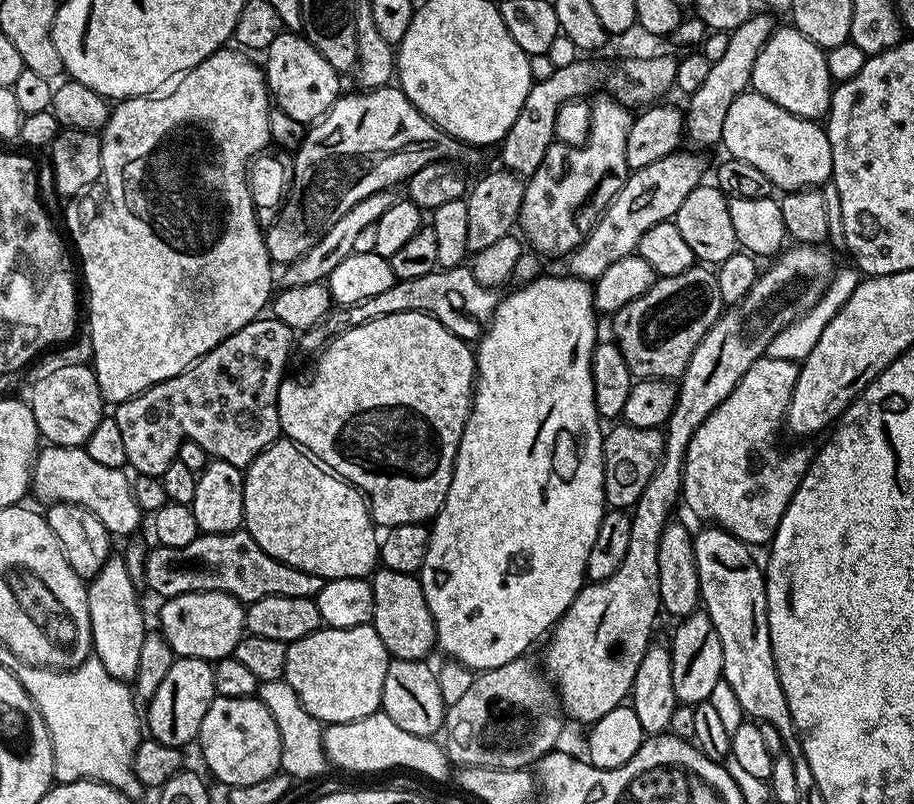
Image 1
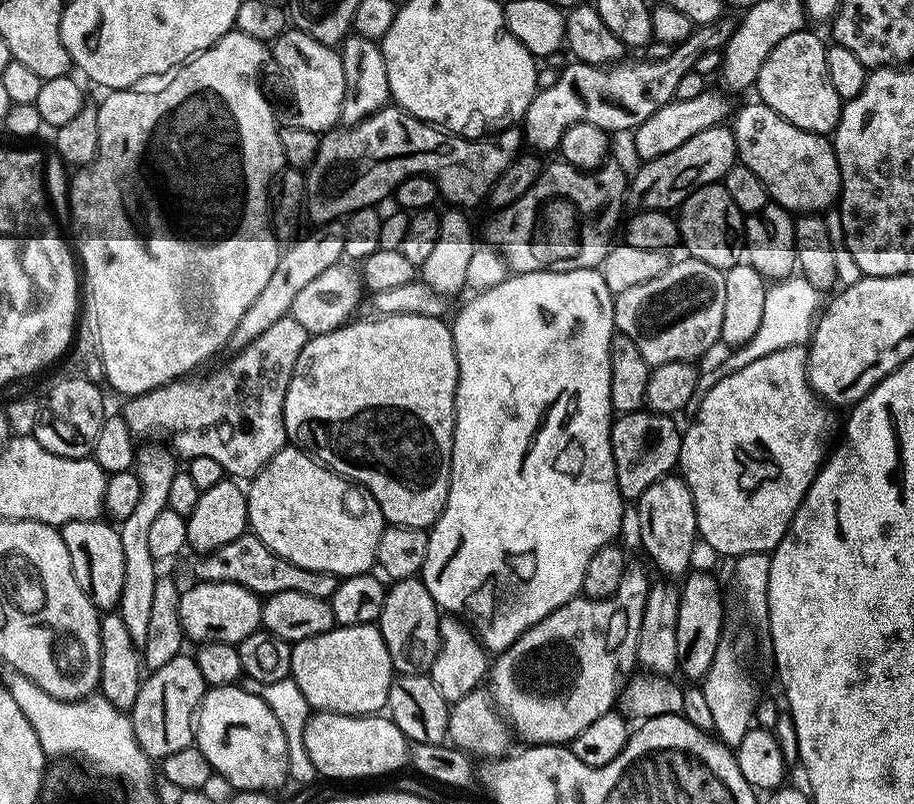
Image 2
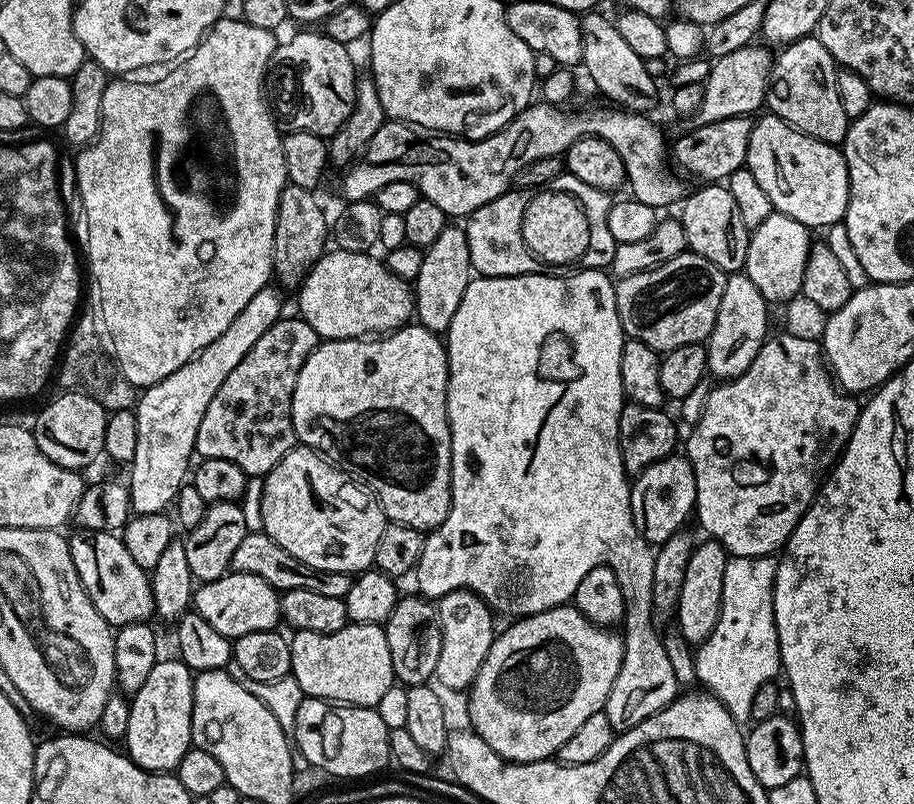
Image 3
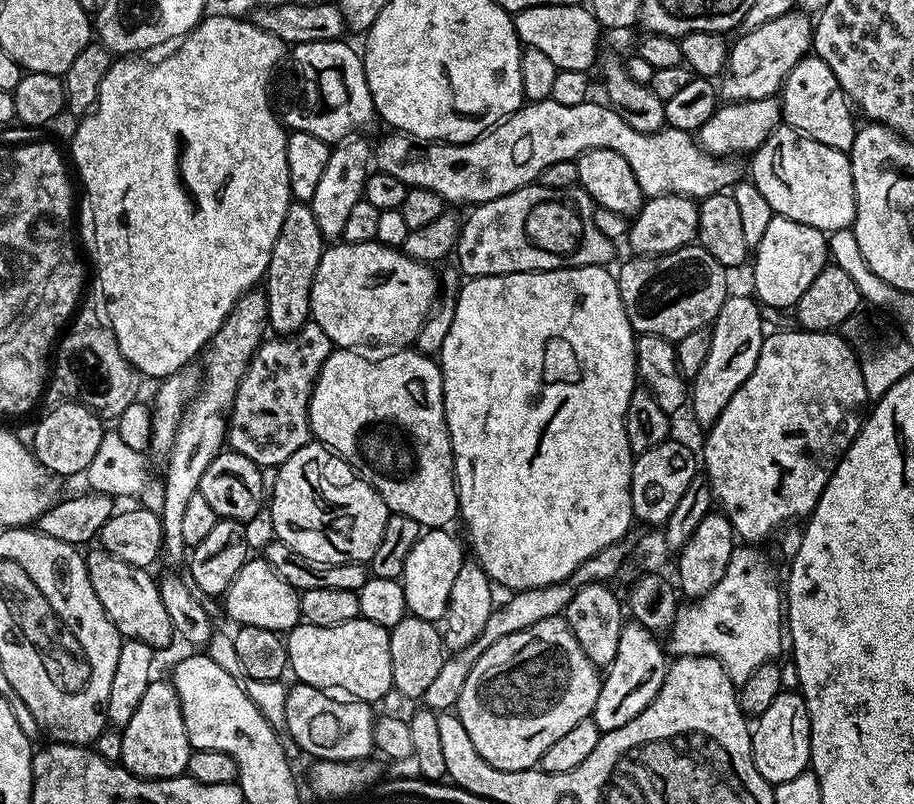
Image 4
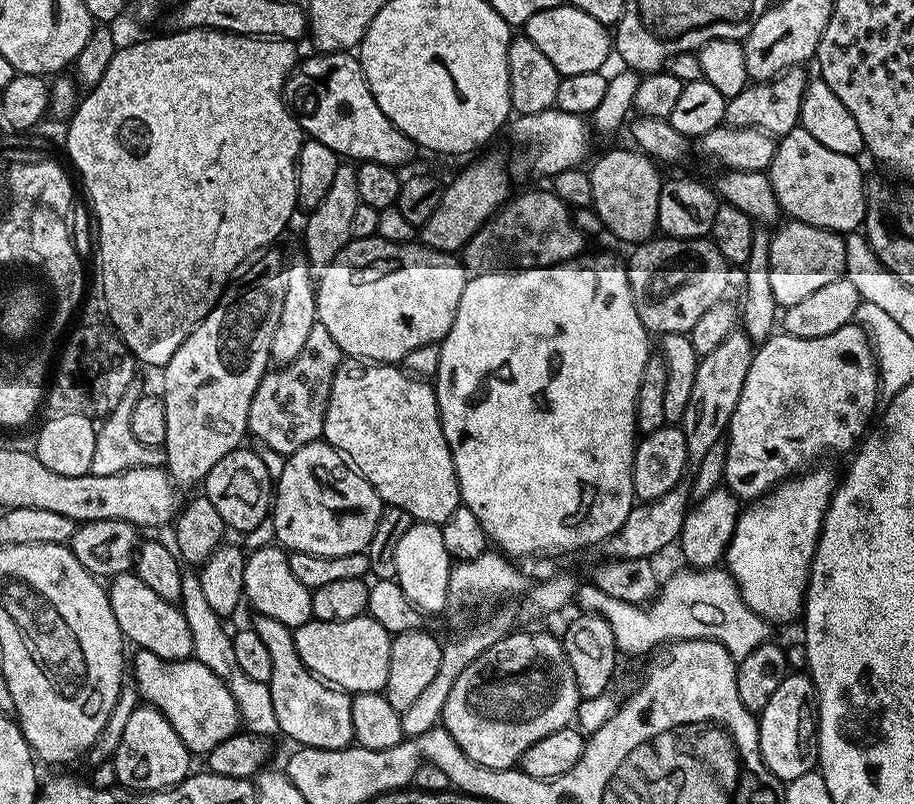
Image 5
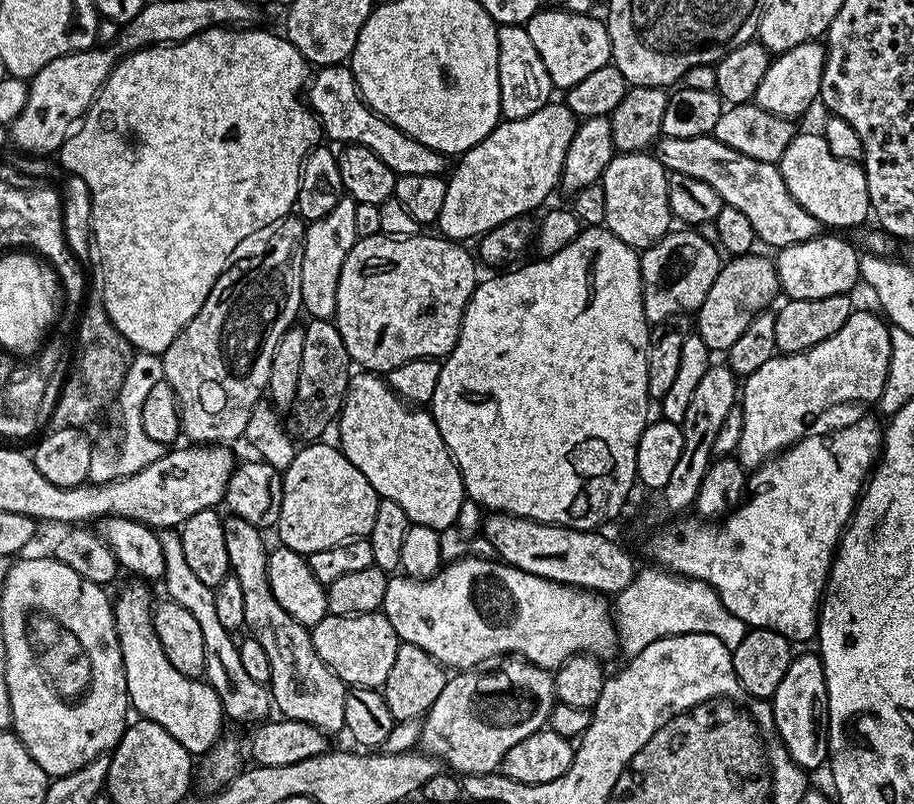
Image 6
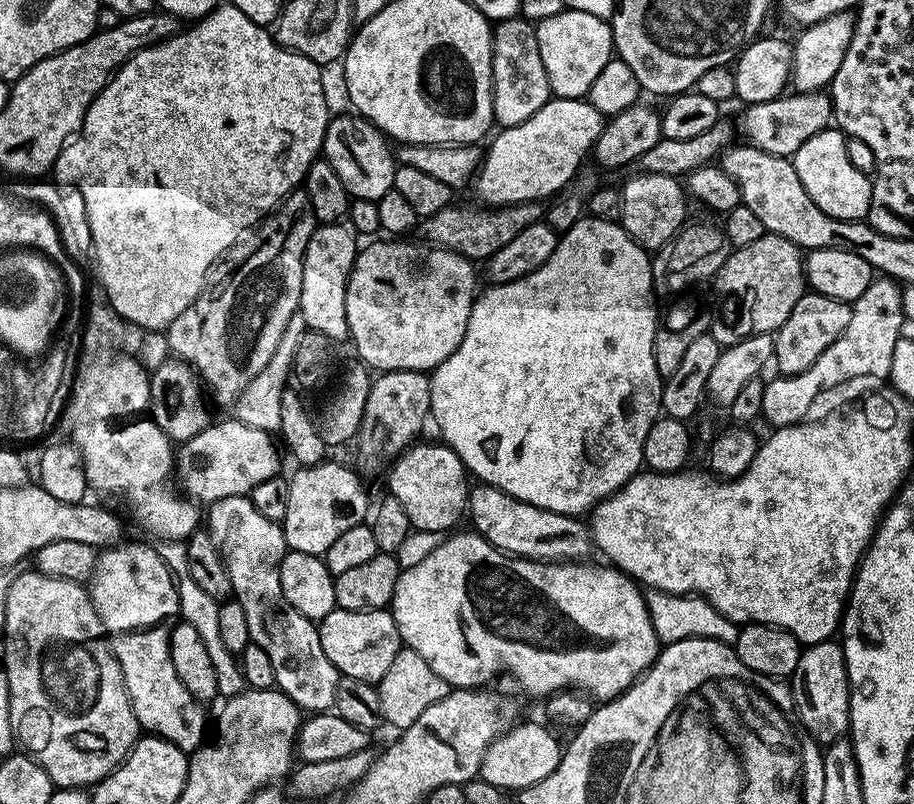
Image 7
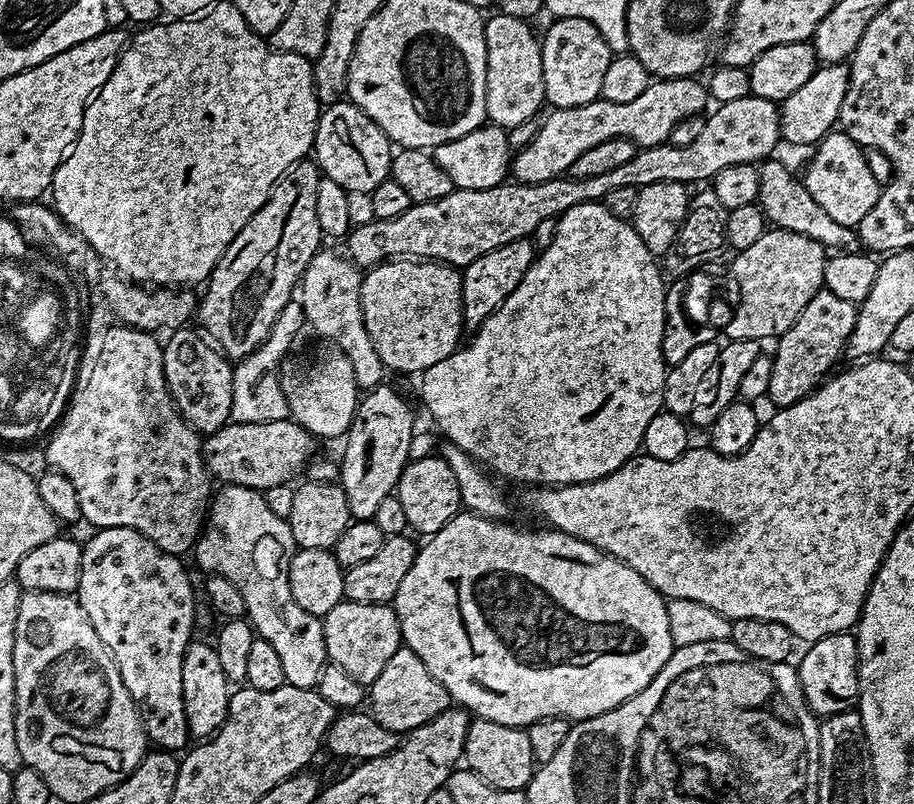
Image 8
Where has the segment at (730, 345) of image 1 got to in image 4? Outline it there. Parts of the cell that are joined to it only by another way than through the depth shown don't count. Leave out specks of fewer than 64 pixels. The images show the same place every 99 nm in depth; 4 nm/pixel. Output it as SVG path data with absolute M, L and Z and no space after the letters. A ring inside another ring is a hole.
M560 616L546 618L542 622L534 622L534 626L526 626L526 630L518 630L514 634L502 636L481 654L468 674L466 682L464 682L456 705L456 715L462 722L462 726L465 727L466 734L469 735L470 742L473 743L475 750L478 751L478 754L481 754L488 765L492 765L495 769L503 772L527 772L539 765L542 754L546 754L546 750L550 750L550 746L554 746L554 742L558 742L558 738L570 734L570 730L574 730L578 726L578 722L588 720L591 717L594 706L598 702L601 679L601 669L597 668L594 662L590 662L590 658L586 658L582 646L578 646L578 638L574 638L574 634L566 621Z

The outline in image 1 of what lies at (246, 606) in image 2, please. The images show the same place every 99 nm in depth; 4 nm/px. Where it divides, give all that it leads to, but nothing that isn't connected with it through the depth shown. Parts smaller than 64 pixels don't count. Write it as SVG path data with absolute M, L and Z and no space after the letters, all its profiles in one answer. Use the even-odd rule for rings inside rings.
M191 592L170 596L160 608L158 631L172 647L173 657L189 656L215 662L231 657L238 642L246 635L244 626L245 605L230 594L221 592Z

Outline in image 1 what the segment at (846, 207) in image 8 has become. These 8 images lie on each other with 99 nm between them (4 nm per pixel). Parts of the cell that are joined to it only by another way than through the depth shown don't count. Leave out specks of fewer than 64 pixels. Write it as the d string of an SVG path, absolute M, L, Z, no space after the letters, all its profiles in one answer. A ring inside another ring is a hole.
M753 90L743 92L730 102L726 123L722 126L722 148L731 159L750 162L750 166L762 170L762 174L770 178L773 189L781 193L823 186L832 179L827 131L817 121L795 116Z

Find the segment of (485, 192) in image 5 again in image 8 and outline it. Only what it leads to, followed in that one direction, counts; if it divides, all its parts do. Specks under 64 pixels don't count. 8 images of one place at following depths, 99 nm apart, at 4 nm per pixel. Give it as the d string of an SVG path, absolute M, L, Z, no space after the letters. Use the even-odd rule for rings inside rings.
M656 78L632 102L615 104L601 98L586 106L549 111L536 137L517 156L515 153L510 164L511 175L521 184L541 184L563 177L577 158L586 154L586 150L613 138L630 140L640 148L665 143L679 123L699 117L703 108L710 104L707 87L698 81L696 78Z

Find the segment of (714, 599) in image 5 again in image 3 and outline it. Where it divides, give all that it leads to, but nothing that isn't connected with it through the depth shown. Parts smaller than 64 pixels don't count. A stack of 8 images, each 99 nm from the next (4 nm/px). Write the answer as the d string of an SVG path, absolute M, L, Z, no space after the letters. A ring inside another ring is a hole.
M775 555L732 556L722 578L722 602L718 622L708 640L703 640L695 649L696 679L715 698L736 723L744 726L752 720L754 694L762 690L764 684L771 684L782 672L778 630L774 622L774 578L776 577Z

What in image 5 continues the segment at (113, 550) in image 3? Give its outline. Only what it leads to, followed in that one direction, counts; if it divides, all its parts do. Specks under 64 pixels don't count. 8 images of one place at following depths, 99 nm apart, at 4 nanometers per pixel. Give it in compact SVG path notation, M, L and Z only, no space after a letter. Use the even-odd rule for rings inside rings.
M132 572L111 577L106 591L110 610L114 610L114 618L129 645L146 646L147 651L158 654L158 658L163 660L187 660L192 656L194 638L190 626L183 611L173 601L158 598L158 594L154 594L154 590Z

